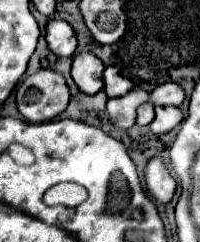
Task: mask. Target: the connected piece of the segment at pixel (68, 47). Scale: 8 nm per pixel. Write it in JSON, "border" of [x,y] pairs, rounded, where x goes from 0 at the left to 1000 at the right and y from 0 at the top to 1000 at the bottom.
{"border":[[[260,79],[230,112],[230,169],[270,227],[360,236],[380,211],[380,145],[360,112],[310,79]]]}

